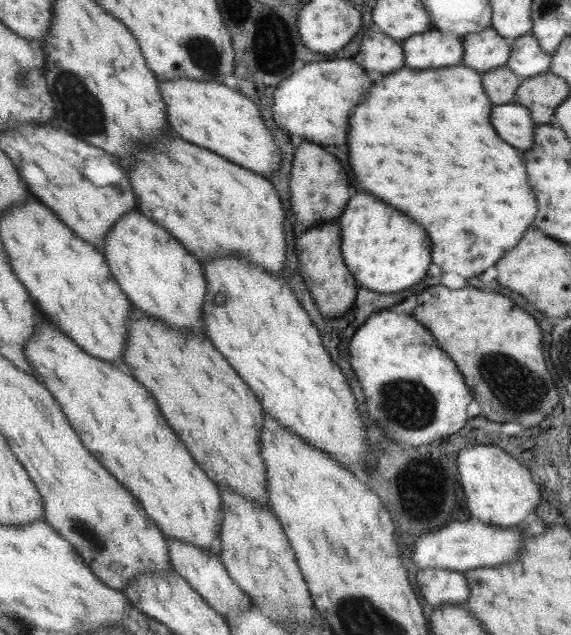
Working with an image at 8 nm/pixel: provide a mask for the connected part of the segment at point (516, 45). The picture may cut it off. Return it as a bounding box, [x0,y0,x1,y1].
[504,34,551,79]

